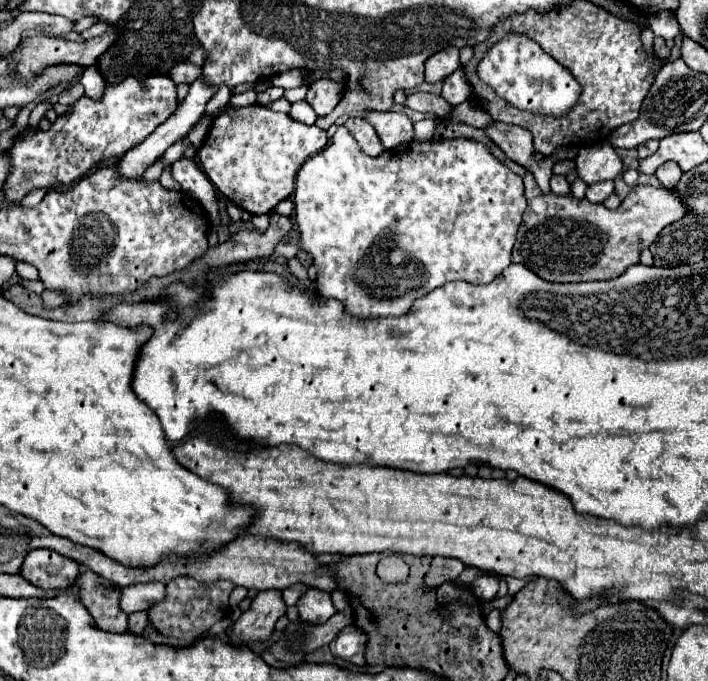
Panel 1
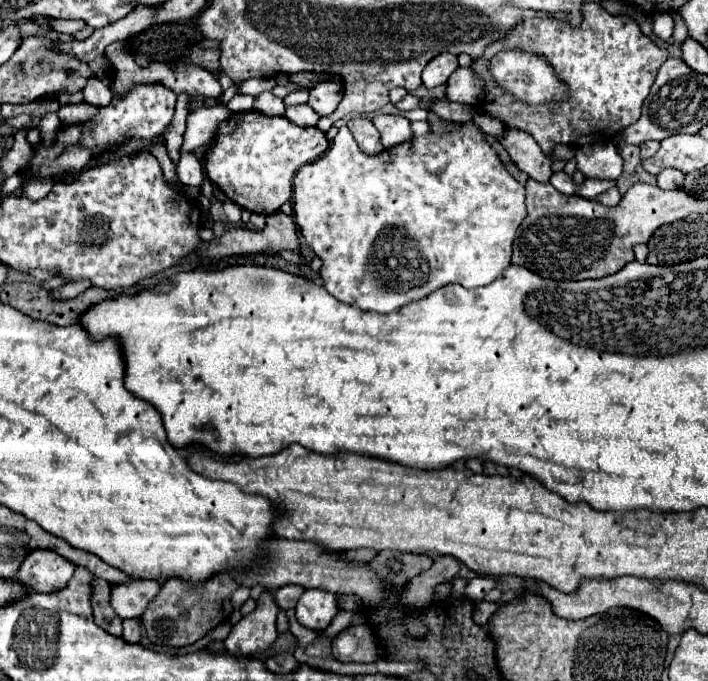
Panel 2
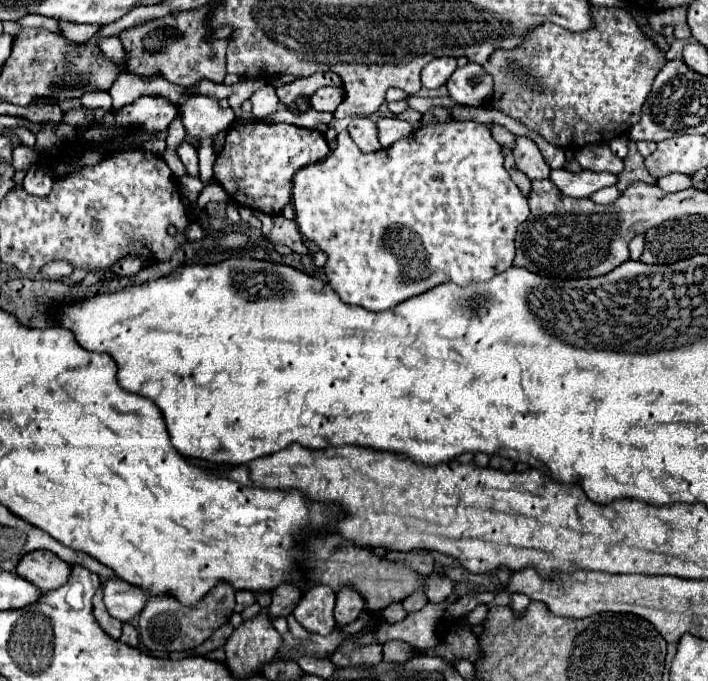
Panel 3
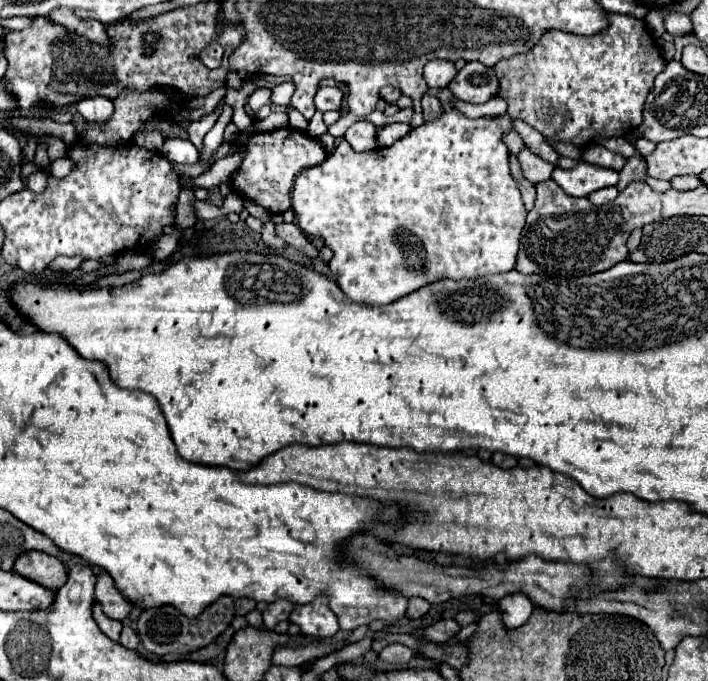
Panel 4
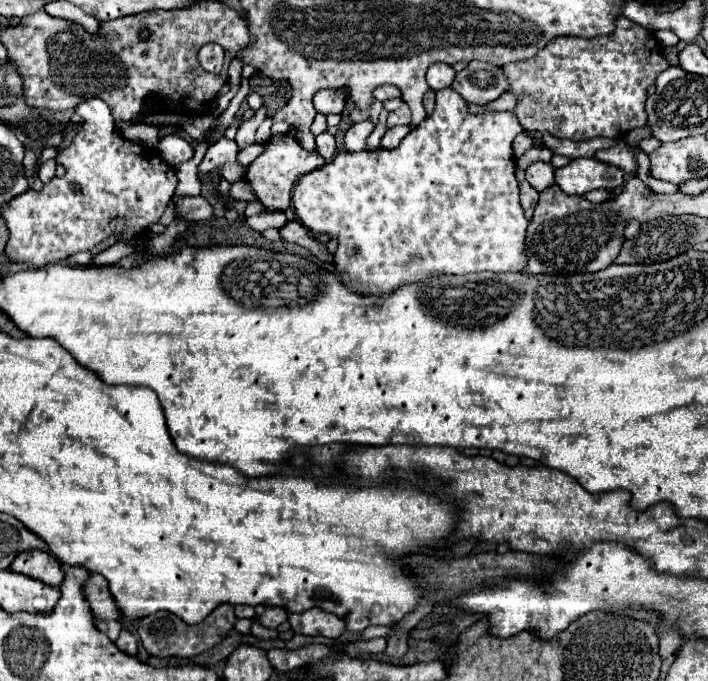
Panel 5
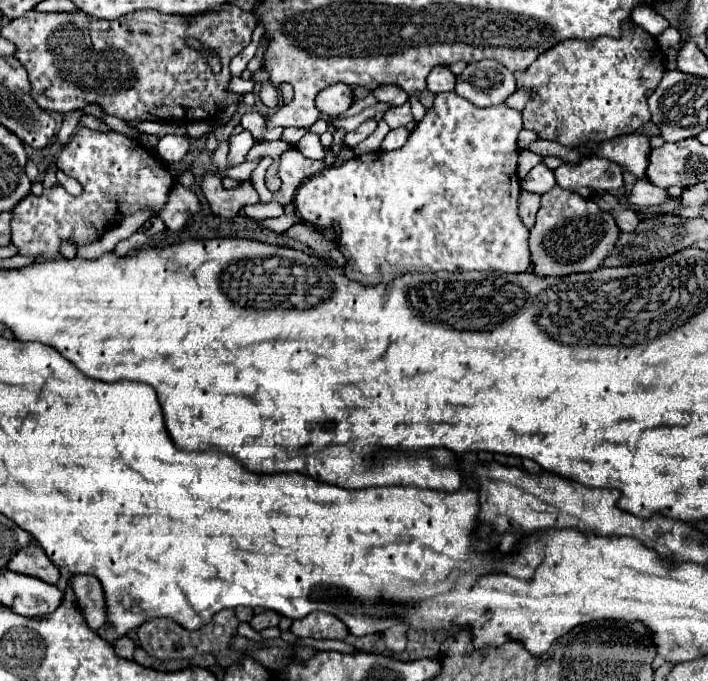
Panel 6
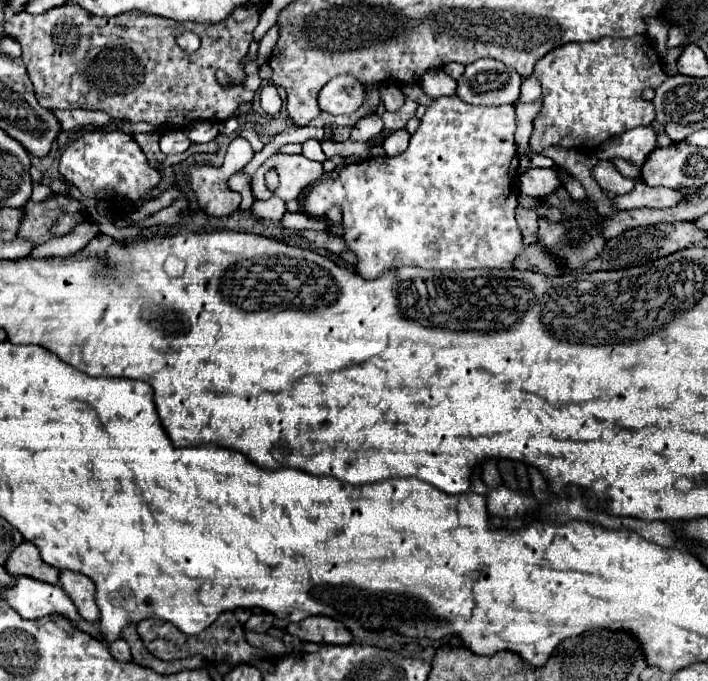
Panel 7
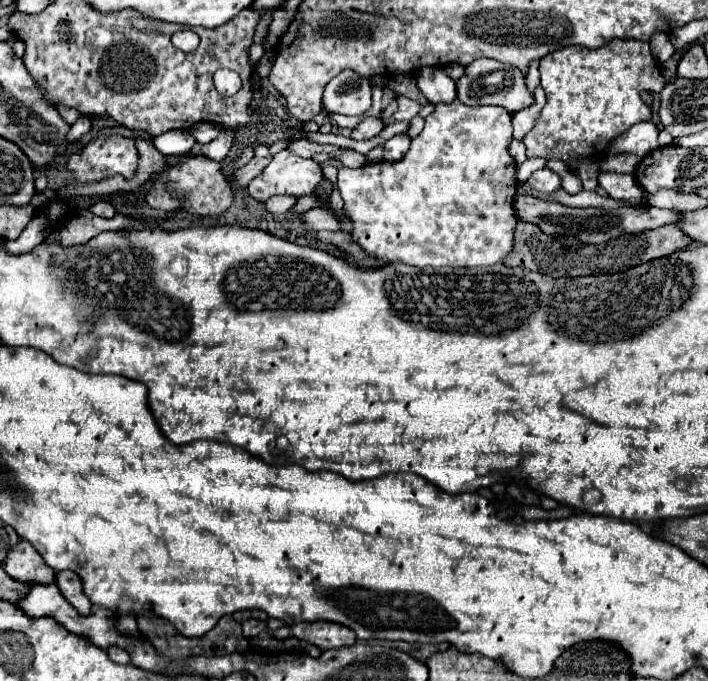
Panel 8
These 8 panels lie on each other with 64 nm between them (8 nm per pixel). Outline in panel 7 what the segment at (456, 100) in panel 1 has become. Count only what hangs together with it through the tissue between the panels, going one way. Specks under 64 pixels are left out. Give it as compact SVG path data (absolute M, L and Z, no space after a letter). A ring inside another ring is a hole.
M482 58L468 64L464 74L458 78L456 96L468 104L498 106L514 104L520 94L522 78L506 64Z

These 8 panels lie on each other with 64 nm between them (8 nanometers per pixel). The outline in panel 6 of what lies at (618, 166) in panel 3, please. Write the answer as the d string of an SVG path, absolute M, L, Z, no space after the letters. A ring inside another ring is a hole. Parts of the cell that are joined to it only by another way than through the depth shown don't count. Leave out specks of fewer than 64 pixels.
M628 134L628 136L618 136L608 142L602 142L596 154L600 158L608 158L622 168L626 168L630 174L636 178L644 178L646 164L648 164L648 138L642 134Z

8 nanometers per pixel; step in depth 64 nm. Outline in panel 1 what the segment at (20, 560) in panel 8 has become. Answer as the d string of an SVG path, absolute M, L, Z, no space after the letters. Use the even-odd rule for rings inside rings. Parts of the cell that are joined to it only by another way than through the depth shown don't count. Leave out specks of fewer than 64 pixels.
M32 550L24 558L20 574L28 582L32 582L34 586L40 586L44 590L64 588L78 578L80 564L76 564L74 560L68 560L52 550Z

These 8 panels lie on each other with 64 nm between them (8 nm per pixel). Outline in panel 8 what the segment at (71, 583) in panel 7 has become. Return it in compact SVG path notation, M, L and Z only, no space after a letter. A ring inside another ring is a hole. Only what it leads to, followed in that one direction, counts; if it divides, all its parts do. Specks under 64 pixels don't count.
M64 570L56 574L56 586L60 588L60 592L66 596L66 600L82 614L88 616L92 602L88 600L88 596L84 596L84 588L82 588L82 580L80 576L76 576L72 570Z

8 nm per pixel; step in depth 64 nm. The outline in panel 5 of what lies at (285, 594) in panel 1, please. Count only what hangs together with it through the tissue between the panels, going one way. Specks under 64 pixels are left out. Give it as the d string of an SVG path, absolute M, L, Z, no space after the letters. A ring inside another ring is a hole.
M268 606L264 610L264 614L260 616L260 622L266 628L276 628L276 626L280 626L286 620L288 620L288 610L284 610L284 606Z

